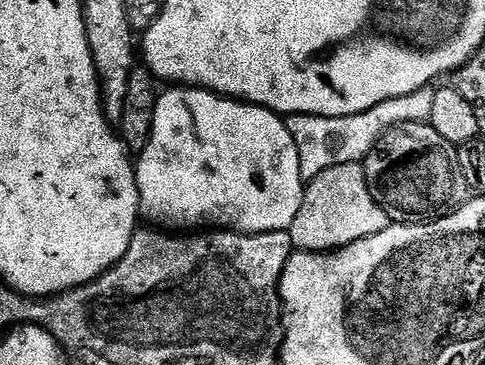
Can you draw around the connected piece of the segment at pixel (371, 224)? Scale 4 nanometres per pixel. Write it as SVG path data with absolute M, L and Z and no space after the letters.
M350 162L325 168L321 176L306 183L301 209L298 210L289 233L291 245L296 251L304 254L326 254L357 240L377 236L377 232L385 232L385 228L391 225L391 217L385 212L385 208L381 208L381 204L377 204L377 200L373 200L373 194L369 192L362 165Z

